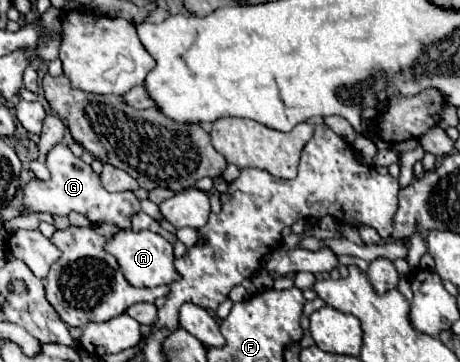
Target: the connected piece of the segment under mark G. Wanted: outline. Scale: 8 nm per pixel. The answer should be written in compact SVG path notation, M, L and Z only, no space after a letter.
M56 145L48 157L46 167L50 169L50 181L30 181L22 189L22 203L26 211L34 213L52 213L52 215L68 215L70 211L78 211L90 219L90 223L110 223L120 229L128 229L132 217L140 211L140 201L132 191L110 193L102 187L100 175L92 171L80 157L76 157L66 145Z

